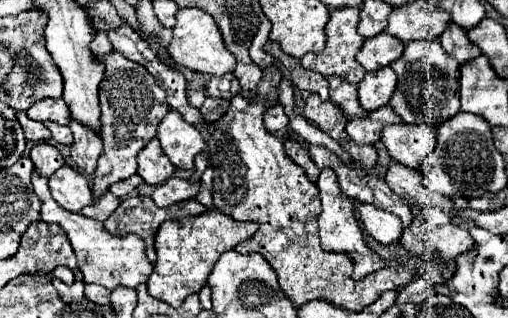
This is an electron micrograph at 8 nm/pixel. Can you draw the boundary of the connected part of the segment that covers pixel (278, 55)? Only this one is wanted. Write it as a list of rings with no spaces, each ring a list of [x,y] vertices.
[[[268,41],[264,45],[264,49],[276,59],[280,61],[280,65],[284,69],[288,69],[290,73],[290,79],[292,83],[300,89],[300,91],[310,91],[310,93],[318,93],[322,97],[322,101],[328,101],[328,79],[320,73],[314,73],[314,71],[306,71],[302,65],[300,65],[300,59],[294,59],[286,53],[282,53],[280,45],[274,43],[274,41]]]

